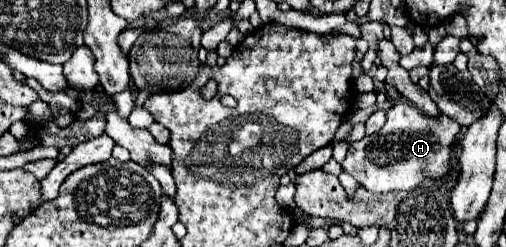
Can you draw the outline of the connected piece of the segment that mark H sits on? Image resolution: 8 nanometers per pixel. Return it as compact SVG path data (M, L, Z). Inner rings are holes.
M400 101L394 105L394 109L388 111L388 121L378 133L366 135L362 141L356 141L348 147L348 155L342 163L342 169L372 193L390 193L396 189L410 191L418 187L424 179L444 181L452 173L452 149L458 139L458 133L460 133L460 125L456 121L450 121L450 117L446 115L426 117L418 107Z

